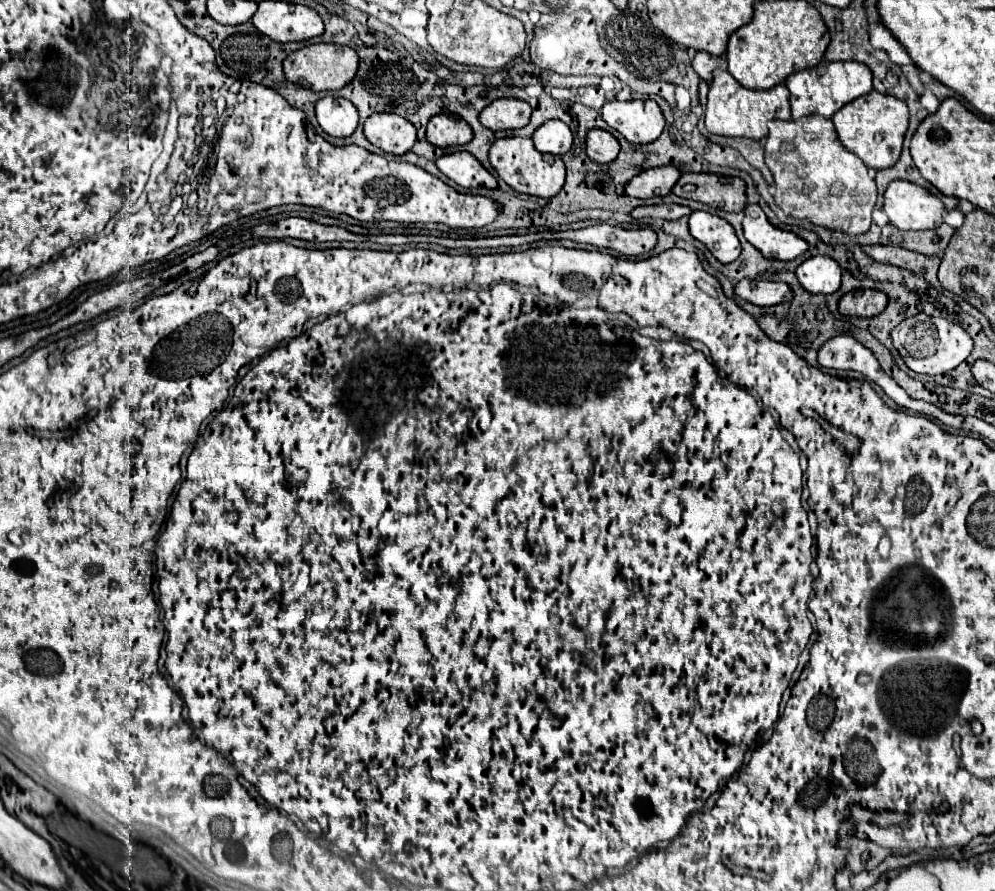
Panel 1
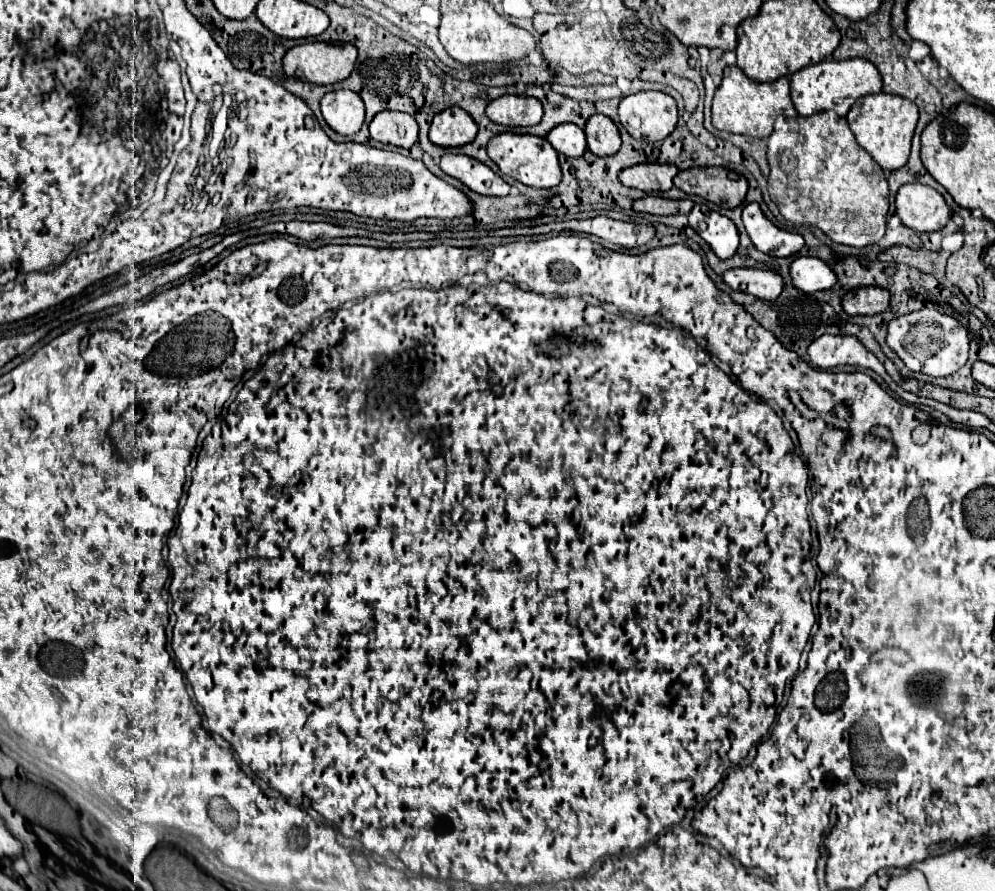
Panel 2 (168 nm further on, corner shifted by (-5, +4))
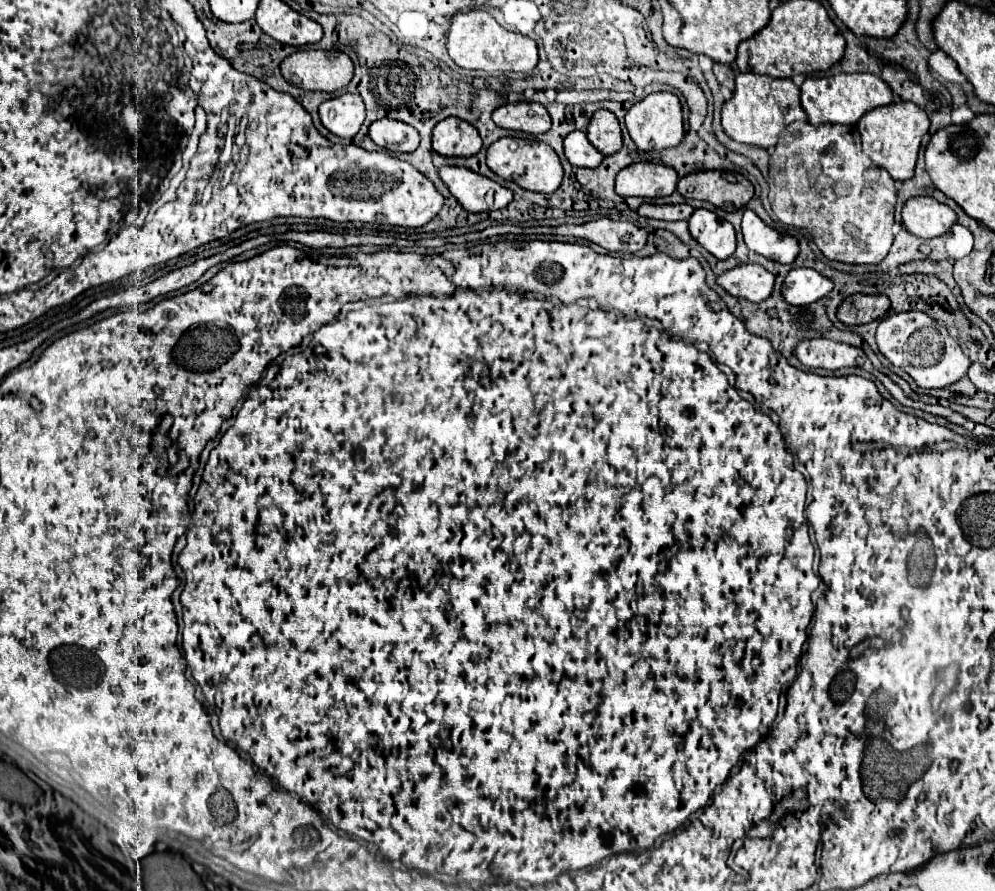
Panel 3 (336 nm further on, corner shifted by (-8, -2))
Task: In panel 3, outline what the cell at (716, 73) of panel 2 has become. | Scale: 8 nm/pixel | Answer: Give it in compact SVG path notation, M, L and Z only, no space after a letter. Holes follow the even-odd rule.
M714 63L714 75L718 79L720 85L728 87L730 91L734 89L734 77L736 77L736 71L730 69L728 65L720 65L720 63Z

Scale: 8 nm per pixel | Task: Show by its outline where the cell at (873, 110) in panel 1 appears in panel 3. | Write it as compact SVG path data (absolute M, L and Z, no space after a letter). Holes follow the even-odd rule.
M904 101L904 103L890 103L886 107L876 107L874 111L868 111L866 115L862 115L862 119L856 125L862 137L864 153L878 167L886 169L896 181L906 181L914 175L920 139L930 127L926 113L918 105Z

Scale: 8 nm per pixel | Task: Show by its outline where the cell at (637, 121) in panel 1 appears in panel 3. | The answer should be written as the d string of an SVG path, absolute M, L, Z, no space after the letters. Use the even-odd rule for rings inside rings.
M650 93L648 97L644 97L642 101L634 103L628 111L626 111L626 129L632 137L632 141L636 143L638 149L642 151L654 151L654 149L668 149L668 147L676 147L682 141L684 135L684 127L682 127L682 107L680 101L674 93Z

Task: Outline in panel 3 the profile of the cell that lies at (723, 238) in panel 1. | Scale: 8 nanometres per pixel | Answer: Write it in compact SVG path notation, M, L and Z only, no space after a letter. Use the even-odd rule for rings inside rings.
M696 209L688 219L692 237L716 259L728 259L736 251L734 227L708 209Z

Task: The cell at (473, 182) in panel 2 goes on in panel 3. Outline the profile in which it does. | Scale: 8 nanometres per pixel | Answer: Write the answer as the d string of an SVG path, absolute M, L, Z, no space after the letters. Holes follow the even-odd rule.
M440 167L440 179L448 185L450 193L466 207L466 211L492 211L504 209L512 201L512 191L496 181L478 175L466 167Z

